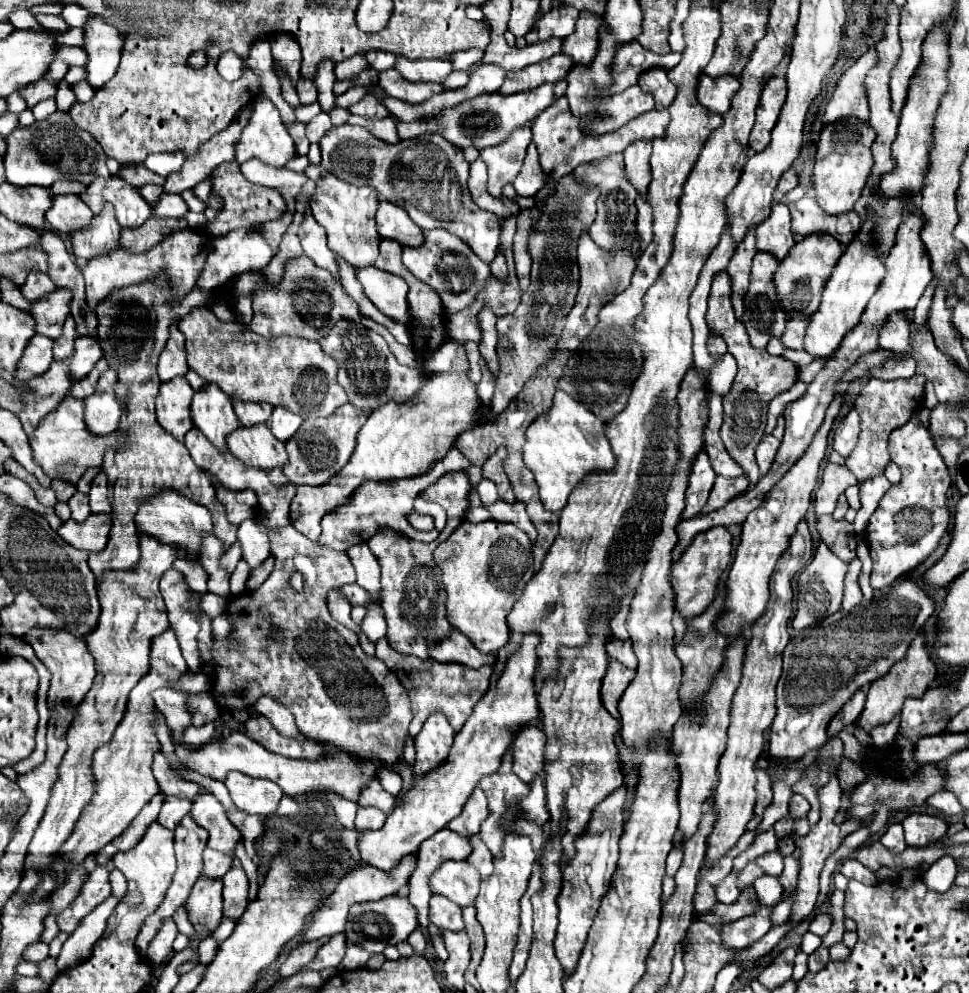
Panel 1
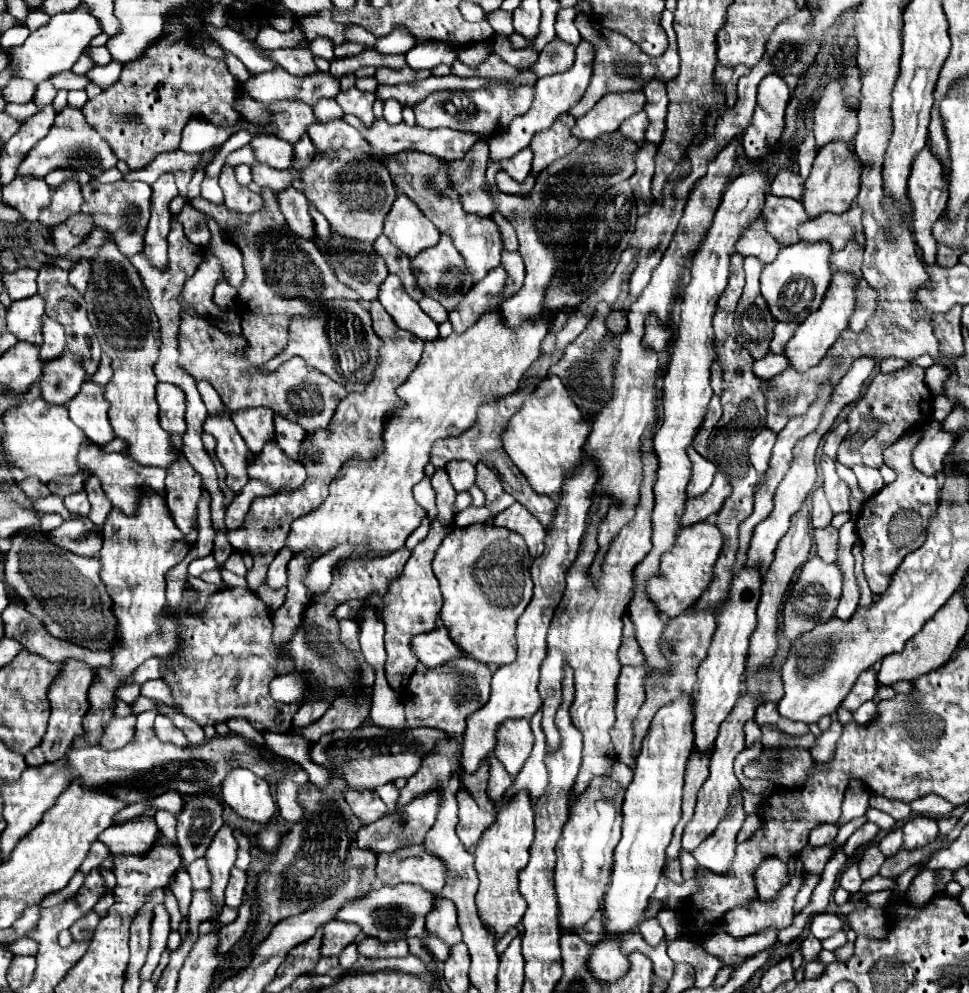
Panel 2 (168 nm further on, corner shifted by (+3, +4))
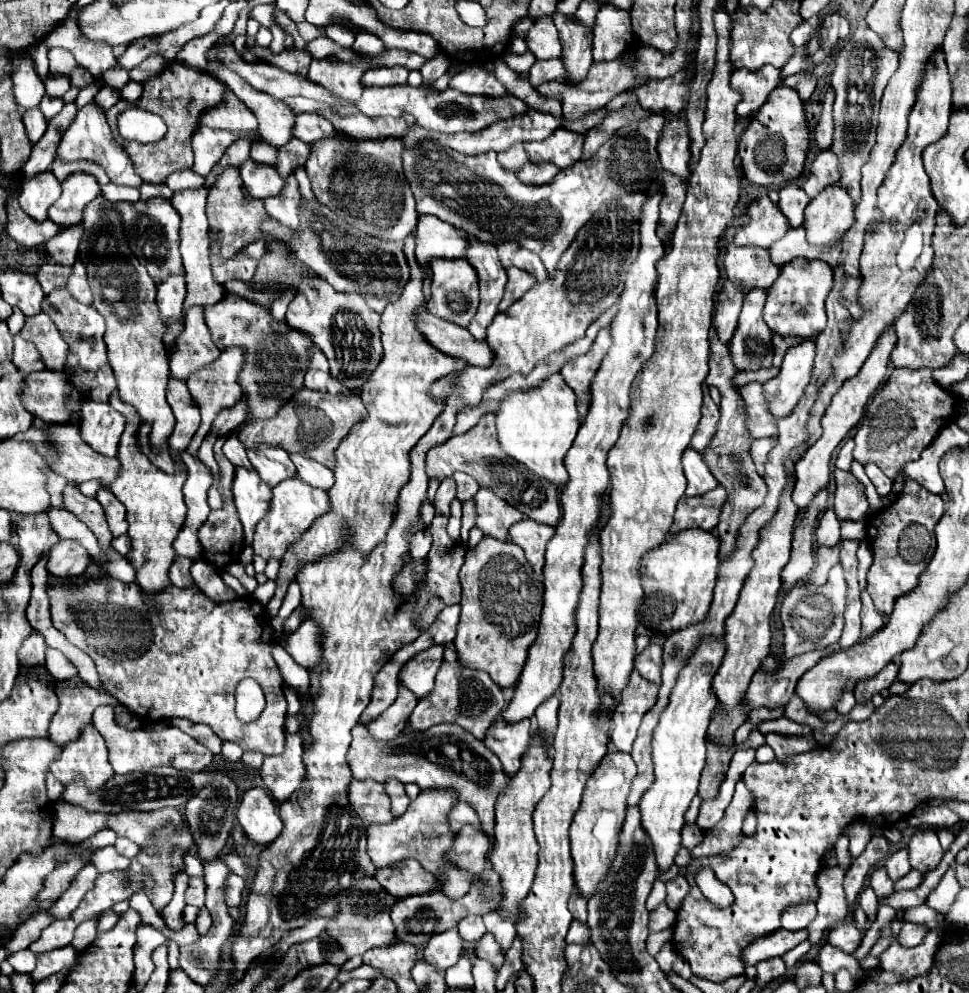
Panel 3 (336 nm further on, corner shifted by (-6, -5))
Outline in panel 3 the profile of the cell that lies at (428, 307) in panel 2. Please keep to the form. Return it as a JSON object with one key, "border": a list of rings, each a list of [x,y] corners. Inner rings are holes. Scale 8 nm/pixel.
{"border":[[[419,215],[417,227],[413,231],[415,237],[415,257],[419,267],[425,273],[423,279],[423,292],[425,303],[431,298],[431,283],[429,278],[429,261],[435,257],[443,259],[463,259],[465,257],[465,237],[455,231],[453,225],[433,217],[433,215]]]}

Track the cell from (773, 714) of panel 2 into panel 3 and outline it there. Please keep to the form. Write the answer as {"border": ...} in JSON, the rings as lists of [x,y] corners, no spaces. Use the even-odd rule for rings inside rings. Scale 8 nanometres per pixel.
{"border":[[[795,695],[795,697],[789,701],[789,705],[785,707],[785,715],[783,715],[783,717],[793,719],[795,723],[805,723],[805,725],[809,725],[809,727],[813,727],[813,729],[819,729],[819,727],[825,725],[823,719],[813,719],[813,715],[805,715],[805,707],[801,707],[801,701],[797,699],[797,695]]]}

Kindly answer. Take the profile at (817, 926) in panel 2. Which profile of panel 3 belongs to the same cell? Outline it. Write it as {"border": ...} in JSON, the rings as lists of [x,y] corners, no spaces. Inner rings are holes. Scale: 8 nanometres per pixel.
{"border":[[[841,923],[827,933],[827,943],[841,949],[843,953],[853,953],[861,945],[861,931],[851,923]]]}

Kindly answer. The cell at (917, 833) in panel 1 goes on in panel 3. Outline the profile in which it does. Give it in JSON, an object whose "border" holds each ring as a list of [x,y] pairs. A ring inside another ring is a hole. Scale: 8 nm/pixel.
{"border":[[[919,829],[909,841],[909,861],[921,873],[935,869],[943,857],[943,847],[935,829]]]}

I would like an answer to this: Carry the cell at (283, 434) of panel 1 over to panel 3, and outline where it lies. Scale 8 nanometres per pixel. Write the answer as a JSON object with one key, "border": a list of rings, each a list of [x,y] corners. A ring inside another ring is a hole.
{"border":[[[291,453],[291,461],[297,467],[297,475],[305,483],[309,483],[313,487],[321,487],[325,491],[333,485],[333,471],[327,469],[325,465],[317,463],[315,459],[307,457],[305,453]]]}

